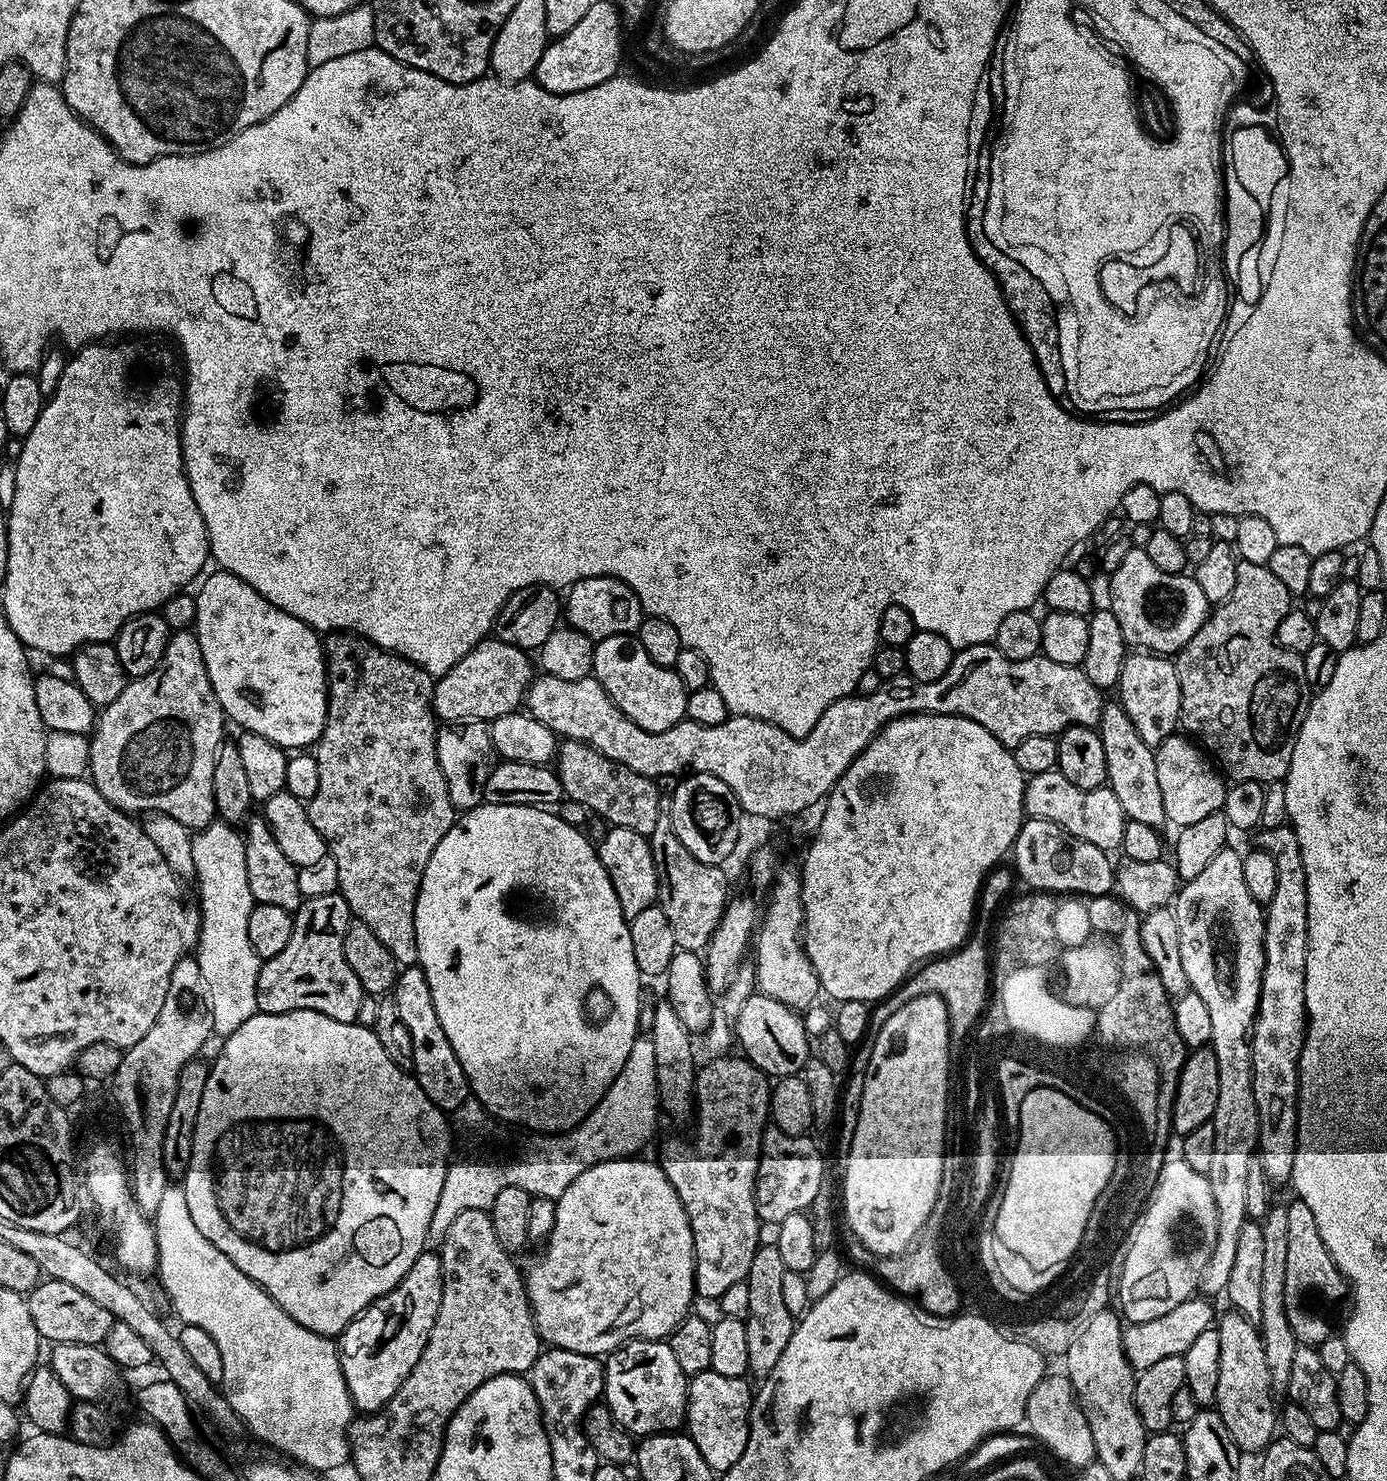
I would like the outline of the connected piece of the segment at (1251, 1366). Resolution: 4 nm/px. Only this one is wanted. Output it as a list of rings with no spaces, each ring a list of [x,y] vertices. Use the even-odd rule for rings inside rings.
[[[1228,1310],[1221,1320],[1219,1317],[1215,1330],[1218,1334],[1219,1357],[1218,1394],[1214,1410],[1222,1422],[1226,1422],[1226,1430],[1230,1430],[1230,1438],[1234,1438],[1241,1453],[1263,1453],[1278,1432],[1278,1404],[1274,1402],[1260,1329],[1241,1312]]]

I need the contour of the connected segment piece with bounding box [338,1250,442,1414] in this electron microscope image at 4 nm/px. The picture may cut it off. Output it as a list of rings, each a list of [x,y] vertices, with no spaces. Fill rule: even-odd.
[[[425,1250],[409,1264],[402,1282],[385,1296],[380,1296],[364,1312],[359,1312],[338,1337],[342,1374],[355,1411],[379,1412],[394,1398],[406,1374],[414,1370],[442,1306],[442,1262],[439,1251]]]

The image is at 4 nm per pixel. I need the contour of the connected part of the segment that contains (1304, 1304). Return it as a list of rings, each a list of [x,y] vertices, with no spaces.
[[[1296,1198],[1287,1207],[1286,1317],[1299,1343],[1319,1346],[1337,1331],[1342,1320],[1340,1307],[1343,1304],[1345,1307],[1350,1285],[1336,1268],[1334,1258],[1330,1258],[1330,1250],[1326,1250],[1326,1242],[1318,1234],[1310,1206]]]

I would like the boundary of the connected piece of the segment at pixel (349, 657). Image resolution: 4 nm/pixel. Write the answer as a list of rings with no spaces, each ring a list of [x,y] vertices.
[[[334,632],[325,635],[322,640],[324,646],[324,663],[328,666],[328,713],[320,739],[314,745],[316,751],[316,793],[312,801],[307,801],[306,807],[310,814],[310,822],[318,829],[318,834],[328,844],[328,856],[336,863],[336,880],[338,891],[346,898],[348,909],[359,923],[370,926],[375,936],[394,954],[397,965],[412,966],[418,961],[418,942],[414,930],[414,910],[422,878],[426,874],[426,866],[430,862],[430,854],[446,838],[446,834],[458,819],[456,807],[450,802],[450,790],[446,786],[446,778],[442,774],[442,766],[438,766],[436,757],[436,733],[438,731],[438,717],[432,710],[432,686],[434,678],[426,670],[416,664],[403,660],[393,652],[387,652],[372,644],[364,637],[350,632]]]

